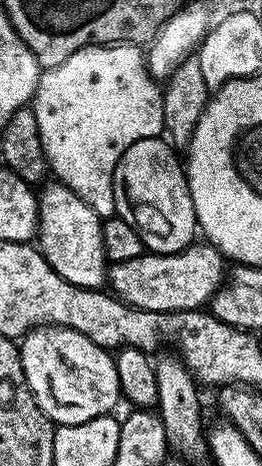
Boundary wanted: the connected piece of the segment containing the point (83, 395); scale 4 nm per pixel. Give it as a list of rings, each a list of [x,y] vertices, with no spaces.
[[[42,326],[25,333],[19,340],[21,365],[27,386],[43,414],[54,425],[91,422],[91,418],[110,415],[123,397],[115,359],[106,349],[79,330]]]

